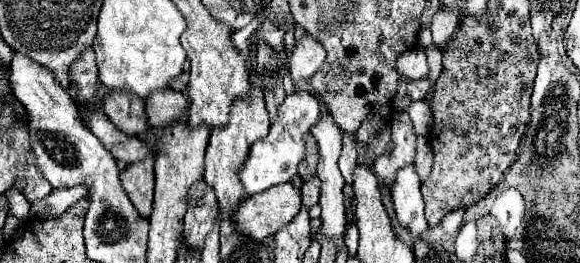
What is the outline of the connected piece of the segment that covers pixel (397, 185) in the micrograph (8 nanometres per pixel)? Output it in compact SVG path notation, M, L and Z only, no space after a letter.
M412 166L398 170L396 182L390 188L392 204L398 224L414 234L424 234L428 230L424 218L424 202L420 194L420 178Z

